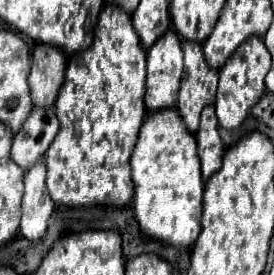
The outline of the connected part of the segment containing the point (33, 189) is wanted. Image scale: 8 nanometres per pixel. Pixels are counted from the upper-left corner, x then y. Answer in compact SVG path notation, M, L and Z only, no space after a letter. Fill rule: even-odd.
M38 160L24 176L24 198L22 198L22 222L20 234L38 242L48 230L48 220L54 212L54 202L46 192L46 162Z

